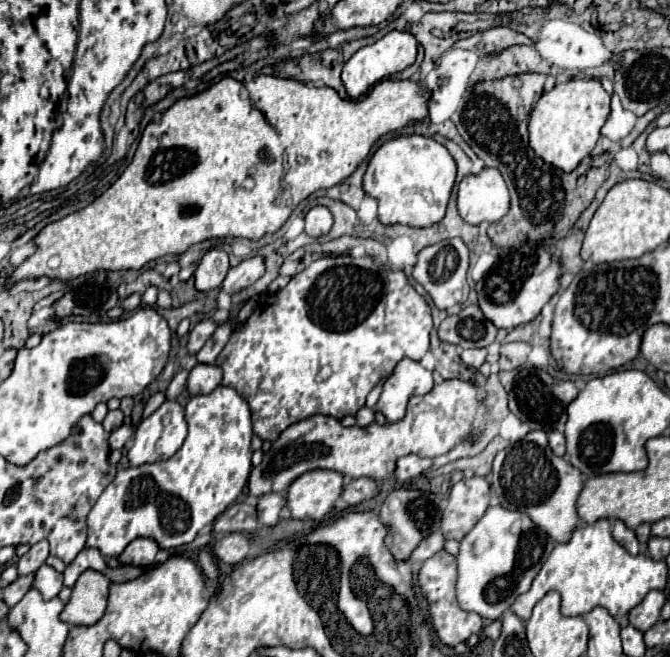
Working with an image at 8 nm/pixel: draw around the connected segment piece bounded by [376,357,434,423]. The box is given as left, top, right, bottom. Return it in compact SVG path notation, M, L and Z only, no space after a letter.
M404 357L394 367L392 375L384 381L382 395L376 409L384 413L386 421L400 421L406 413L406 403L412 395L426 395L434 387L432 371L424 369L418 361Z

